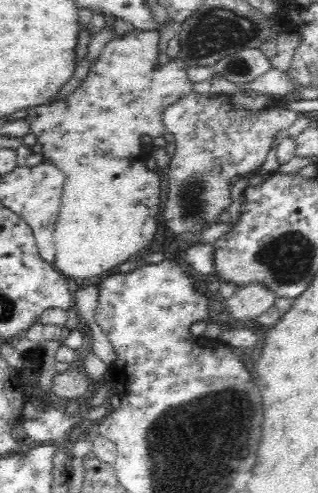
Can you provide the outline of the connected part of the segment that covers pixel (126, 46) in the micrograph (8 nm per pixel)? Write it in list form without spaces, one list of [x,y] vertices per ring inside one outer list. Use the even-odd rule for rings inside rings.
[[[133,30],[125,36],[120,38],[113,38],[109,41],[101,51],[101,54],[95,63],[91,65],[87,79],[69,95],[66,99],[55,100],[51,99],[47,105],[39,105],[39,107],[30,108],[25,121],[29,122],[30,133],[33,133],[37,137],[37,142],[41,145],[41,154],[50,161],[55,167],[58,167],[59,171],[63,172],[64,184],[63,184],[63,199],[58,207],[59,217],[56,219],[54,229],[54,242],[55,242],[55,269],[59,270],[65,277],[74,277],[75,279],[84,279],[96,277],[99,281],[101,275],[107,277],[107,271],[125,263],[125,261],[132,260],[132,257],[147,249],[155,241],[155,235],[158,232],[157,227],[157,215],[159,215],[159,203],[161,203],[161,179],[159,178],[162,172],[159,168],[149,170],[147,168],[147,159],[150,157],[151,150],[145,150],[141,148],[141,136],[161,136],[166,132],[166,128],[163,126],[163,115],[165,109],[187,97],[191,93],[193,88],[192,82],[188,79],[188,66],[182,60],[169,60],[165,65],[159,64],[159,31],[139,31]]]

